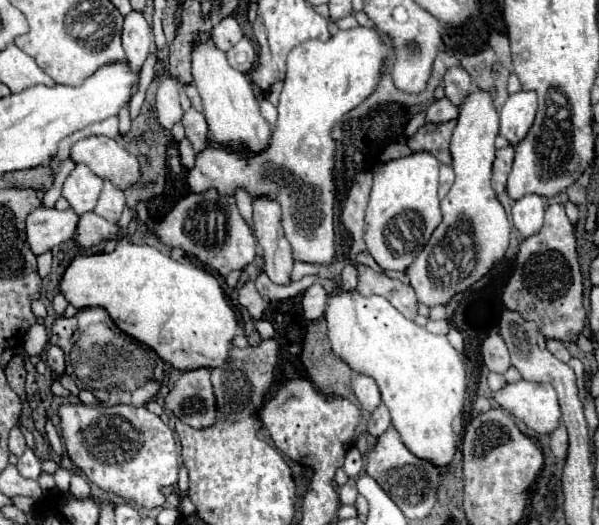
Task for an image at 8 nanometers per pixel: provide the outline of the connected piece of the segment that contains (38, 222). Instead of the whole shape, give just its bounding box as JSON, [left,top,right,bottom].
[27,207,79,255]

